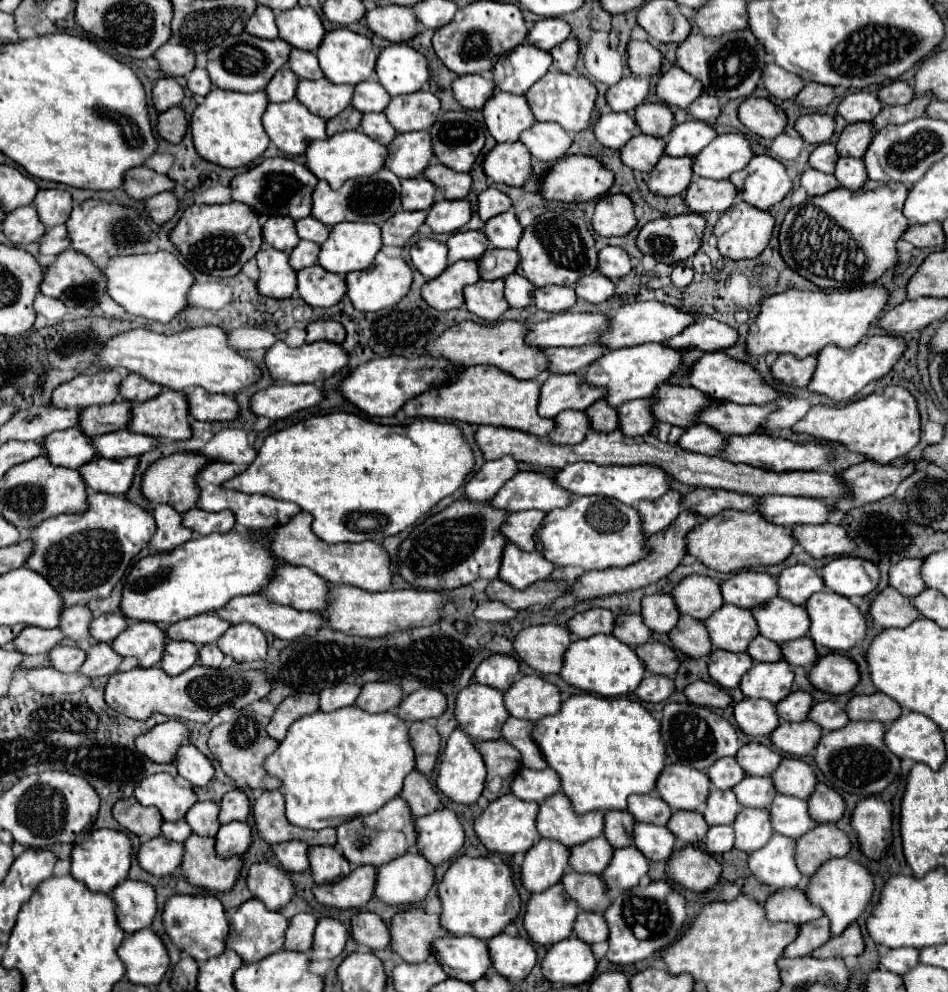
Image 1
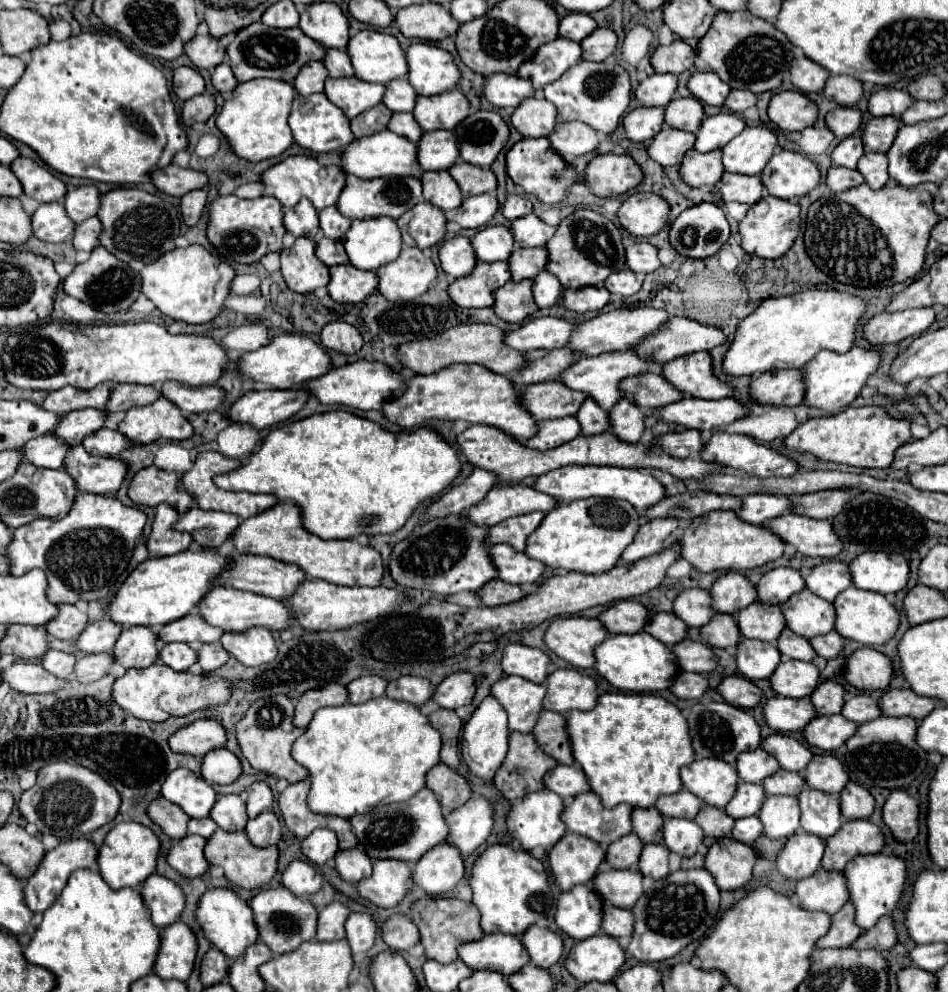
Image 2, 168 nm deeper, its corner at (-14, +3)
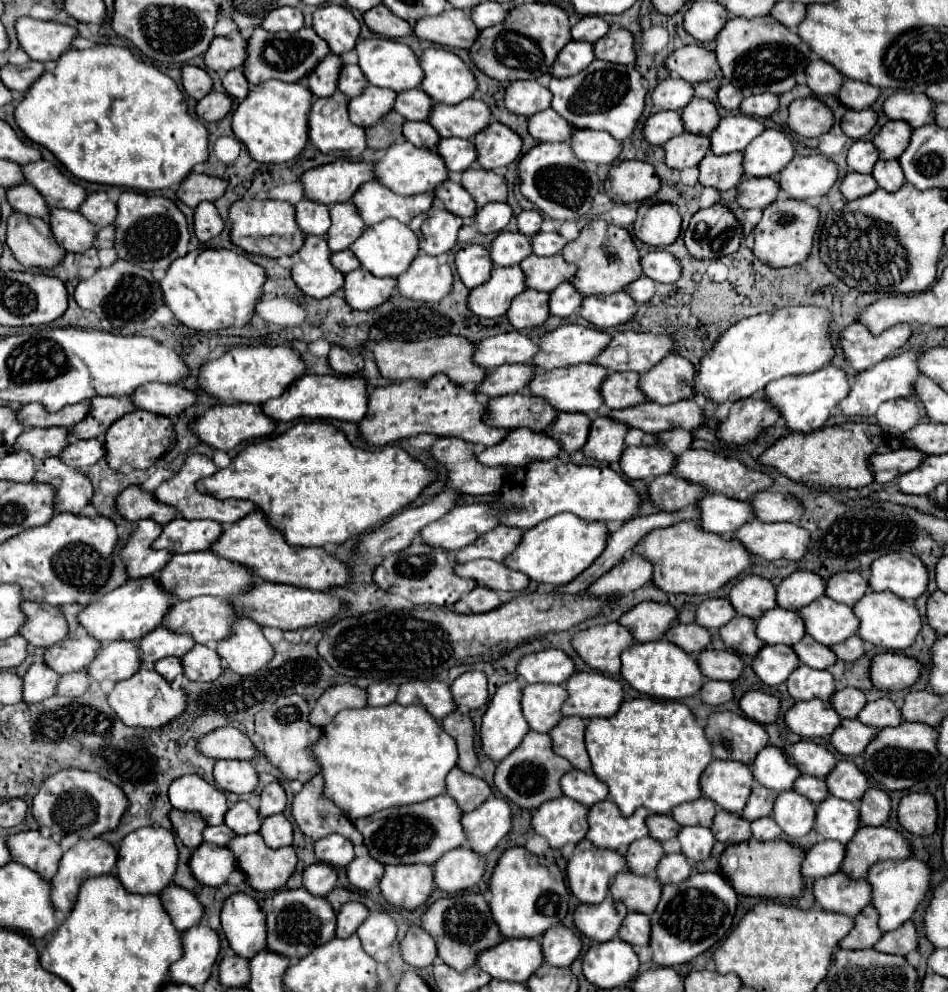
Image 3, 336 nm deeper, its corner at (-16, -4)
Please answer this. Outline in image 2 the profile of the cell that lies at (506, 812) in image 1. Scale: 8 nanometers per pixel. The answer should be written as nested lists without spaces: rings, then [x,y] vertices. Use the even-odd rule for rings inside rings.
[[[548,788],[540,792],[530,792],[526,798],[516,802],[508,814],[508,832],[520,840],[524,850],[534,850],[538,846],[552,848],[564,834],[566,834],[566,824],[562,822],[562,812],[564,812],[564,802],[558,794],[548,792]]]

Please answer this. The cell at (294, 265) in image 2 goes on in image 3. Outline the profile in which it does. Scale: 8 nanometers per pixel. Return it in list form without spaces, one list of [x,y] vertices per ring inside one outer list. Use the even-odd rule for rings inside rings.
[[[314,235],[306,237],[304,247],[296,253],[294,263],[292,263],[292,279],[304,295],[314,297],[314,299],[330,297],[344,285],[344,275],[330,265],[330,251],[326,245],[326,237],[314,237]]]

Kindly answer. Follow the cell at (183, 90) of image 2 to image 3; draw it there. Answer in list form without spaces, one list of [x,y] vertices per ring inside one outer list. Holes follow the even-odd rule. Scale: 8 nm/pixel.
[[[184,65],[182,67],[182,87],[184,93],[196,101],[200,101],[204,95],[210,93],[212,89],[212,79],[208,77],[208,73],[204,69],[192,67],[192,65]]]

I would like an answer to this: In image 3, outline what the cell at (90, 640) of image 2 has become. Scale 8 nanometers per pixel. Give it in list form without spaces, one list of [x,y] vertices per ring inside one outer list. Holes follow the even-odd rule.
[[[90,635],[82,639],[64,639],[62,643],[46,649],[44,661],[60,675],[80,671],[94,661],[100,645],[102,643],[98,639],[92,639]]]

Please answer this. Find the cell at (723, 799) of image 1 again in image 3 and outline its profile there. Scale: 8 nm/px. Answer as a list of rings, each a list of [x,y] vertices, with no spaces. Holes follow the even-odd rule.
[[[758,783],[752,785],[752,793],[750,793],[750,799],[746,803],[746,807],[742,809],[742,817],[748,819],[748,821],[756,821],[760,817],[766,817],[772,813],[772,791],[766,789],[766,787],[760,787]]]

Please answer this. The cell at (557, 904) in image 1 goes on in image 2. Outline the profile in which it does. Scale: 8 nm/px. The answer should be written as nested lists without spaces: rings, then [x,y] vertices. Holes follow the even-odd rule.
[[[576,886],[558,898],[556,926],[576,940],[586,940],[602,930],[602,900],[590,886]]]

